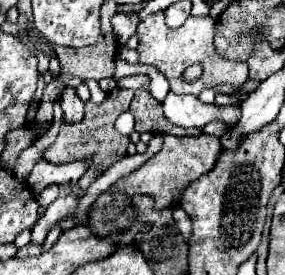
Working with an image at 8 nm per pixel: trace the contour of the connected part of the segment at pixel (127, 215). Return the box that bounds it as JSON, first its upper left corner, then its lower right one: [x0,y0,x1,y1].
[90,133,222,233]

